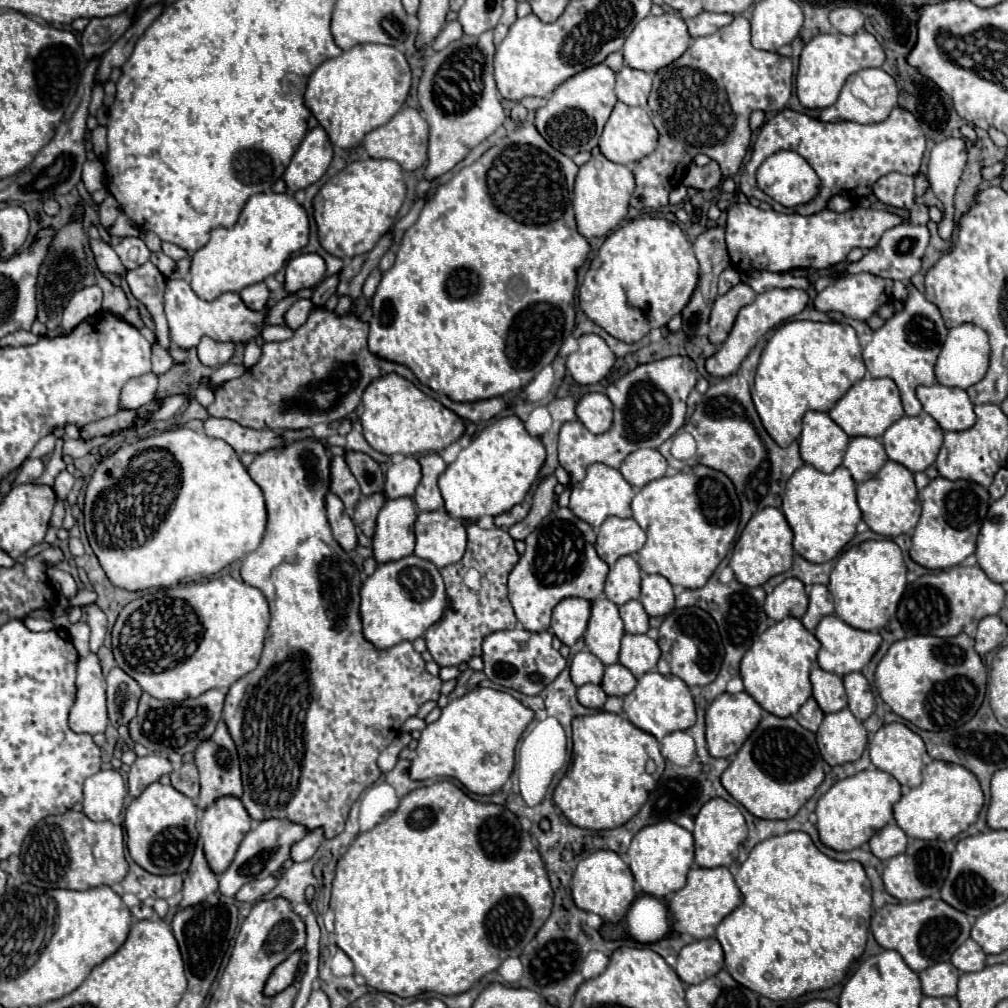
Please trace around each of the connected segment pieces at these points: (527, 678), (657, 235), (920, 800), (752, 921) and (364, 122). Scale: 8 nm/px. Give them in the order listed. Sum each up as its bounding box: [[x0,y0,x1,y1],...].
[[483,627,567,695],[579,217,699,343],[893,761,983,841],[717,831,871,1001],[305,43,411,149]]

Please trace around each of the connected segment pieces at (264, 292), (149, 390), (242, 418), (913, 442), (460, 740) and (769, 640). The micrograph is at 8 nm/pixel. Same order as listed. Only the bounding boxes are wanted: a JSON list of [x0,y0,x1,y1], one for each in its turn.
[[239,283,269,311],[121,373,159,409],[207,307,429,431],[881,413,943,473],[409,687,531,793],[741,617,821,717]]

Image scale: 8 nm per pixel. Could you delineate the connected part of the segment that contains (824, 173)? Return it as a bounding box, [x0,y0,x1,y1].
[739,107,925,215]

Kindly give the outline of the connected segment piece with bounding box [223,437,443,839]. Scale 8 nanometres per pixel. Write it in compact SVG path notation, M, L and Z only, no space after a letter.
M307 437L307 439L301 439L301 441L287 443L279 451L267 451L263 455L255 455L255 461L247 469L251 479L261 487L261 491L265 495L267 529L265 529L261 545L243 559L241 579L251 587L261 589L261 593L265 595L265 599L269 603L271 621L269 621L269 631L267 631L267 637L265 637L265 649L263 649L263 655L261 655L261 661L259 661L257 669L247 673L245 677L241 677L239 681L235 681L229 687L227 697L225 697L225 707L223 707L223 719L229 727L229 733L235 741L235 745L237 745L237 753L239 753L239 759L241 759L241 773L243 773L241 801L243 801L249 817L253 821L287 819L291 823L303 825L307 829L307 833L311 833L315 829L323 829L325 839L333 839L343 831L351 805L357 801L357 797L361 795L361 791L365 787L373 785L381 777L381 771L377 767L379 753L399 735L403 723L409 717L417 715L417 711L423 703L439 699L441 685L443 685L443 681L439 677L433 677L433 675L427 673L423 657L413 649L413 645L409 641L405 641L401 645L395 645L395 647L389 647L389 649L377 649L373 643L369 643L363 637L363 623L361 623L361 615L359 615L361 577L359 577L359 571L357 571L355 563L351 561L351 557L333 539L329 523L327 523L327 515L325 515L323 497L329 493L329 461L331 461L331 457L327 455L327 449L317 439Z

